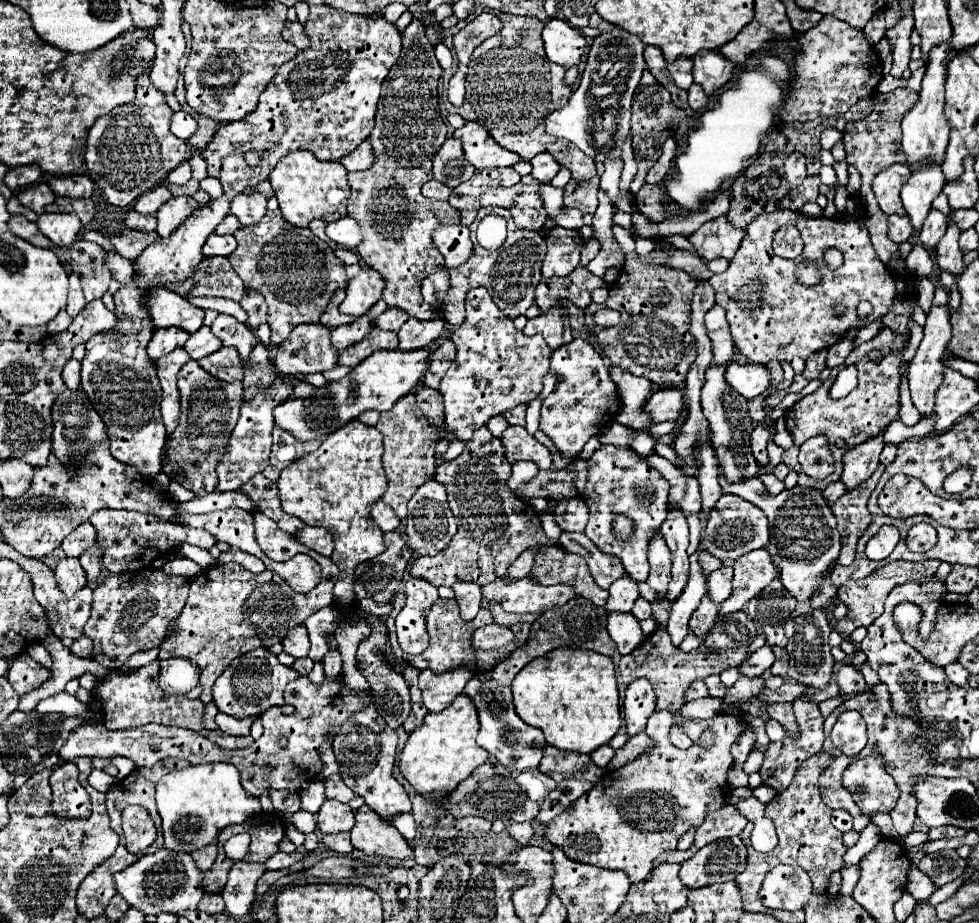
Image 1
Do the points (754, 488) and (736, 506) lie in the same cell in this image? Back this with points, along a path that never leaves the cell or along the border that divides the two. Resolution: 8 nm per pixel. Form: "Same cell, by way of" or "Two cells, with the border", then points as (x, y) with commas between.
Two cells, with the border (723, 494), (738, 495), (738, 497), (754, 503), (754, 505), (763, 509), (766, 516)

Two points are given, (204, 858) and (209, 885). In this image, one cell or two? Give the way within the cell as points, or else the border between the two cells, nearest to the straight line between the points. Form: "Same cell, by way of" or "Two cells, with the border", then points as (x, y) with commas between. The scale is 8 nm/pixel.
Two cells, with the border (204, 872), (208, 871), (208, 869), (211, 869), (212, 865), (214, 864), (214, 861), (216, 860), (217, 840)

